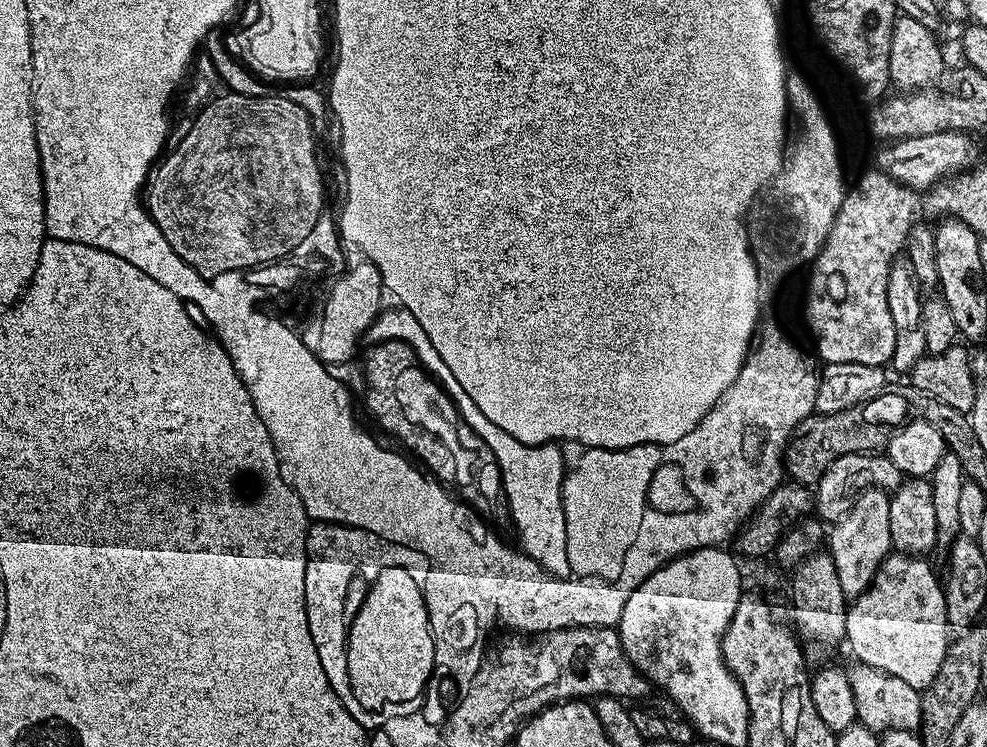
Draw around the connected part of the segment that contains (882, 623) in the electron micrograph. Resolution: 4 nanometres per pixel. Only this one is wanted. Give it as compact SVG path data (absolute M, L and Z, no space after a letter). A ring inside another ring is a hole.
M889 554L880 563L872 585L849 603L844 635L846 644L852 647L859 663L877 668L887 676L902 678L906 686L914 686L918 690L928 688L934 676L938 674L950 641L942 582L938 576L936 578L935 570L926 561L927 559L919 556Z

